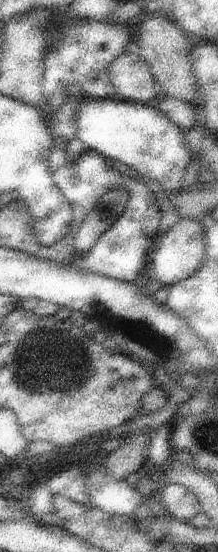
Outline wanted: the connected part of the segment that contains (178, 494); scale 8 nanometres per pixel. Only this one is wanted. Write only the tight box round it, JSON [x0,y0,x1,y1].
[162,483,201,522]

